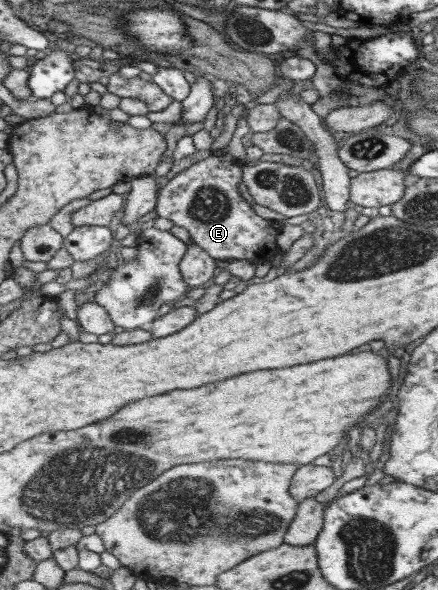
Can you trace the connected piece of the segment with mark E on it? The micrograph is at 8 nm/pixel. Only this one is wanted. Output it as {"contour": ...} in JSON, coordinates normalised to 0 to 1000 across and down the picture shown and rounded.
{"contour":[[[500,258],[443,276],[418,288],[393,305],[372,305],[358,320],[358,344],[354,358],[363,368],[379,368],[395,375],[397,381],[420,385],[432,392],[443,412],[459,417],[491,441],[571,441],[573,447],[598,447],[623,442],[630,432],[644,429],[632,417],[632,398],[639,395],[639,383],[619,373],[600,371],[587,364],[578,351],[546,322],[546,310],[555,303],[555,276],[527,268],[523,259]]]}

